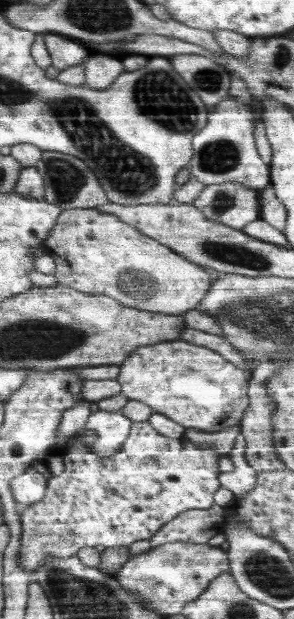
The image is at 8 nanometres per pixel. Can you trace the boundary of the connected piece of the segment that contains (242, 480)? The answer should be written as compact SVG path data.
M241 434L238 435L234 447L227 453L234 471L222 473L220 476L220 485L230 489L236 498L244 498L257 485L257 472L249 465L245 455L247 449L245 438Z

